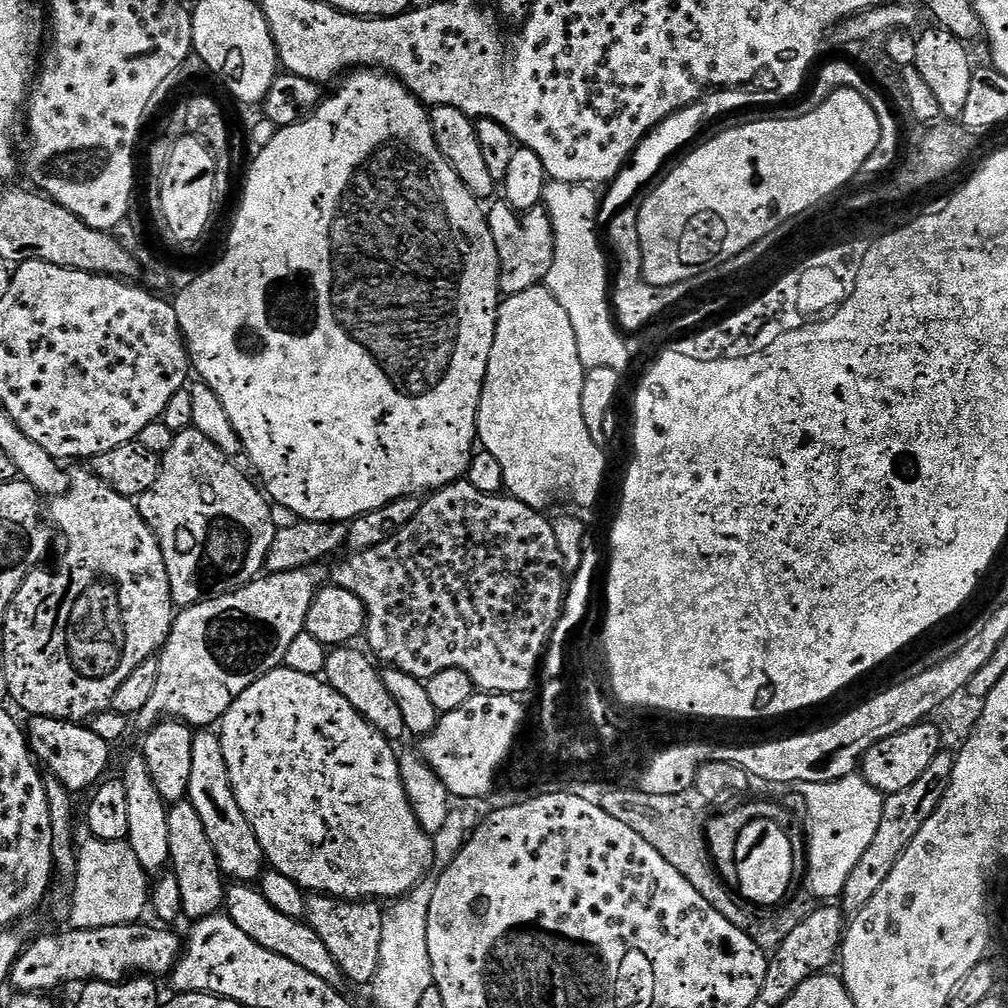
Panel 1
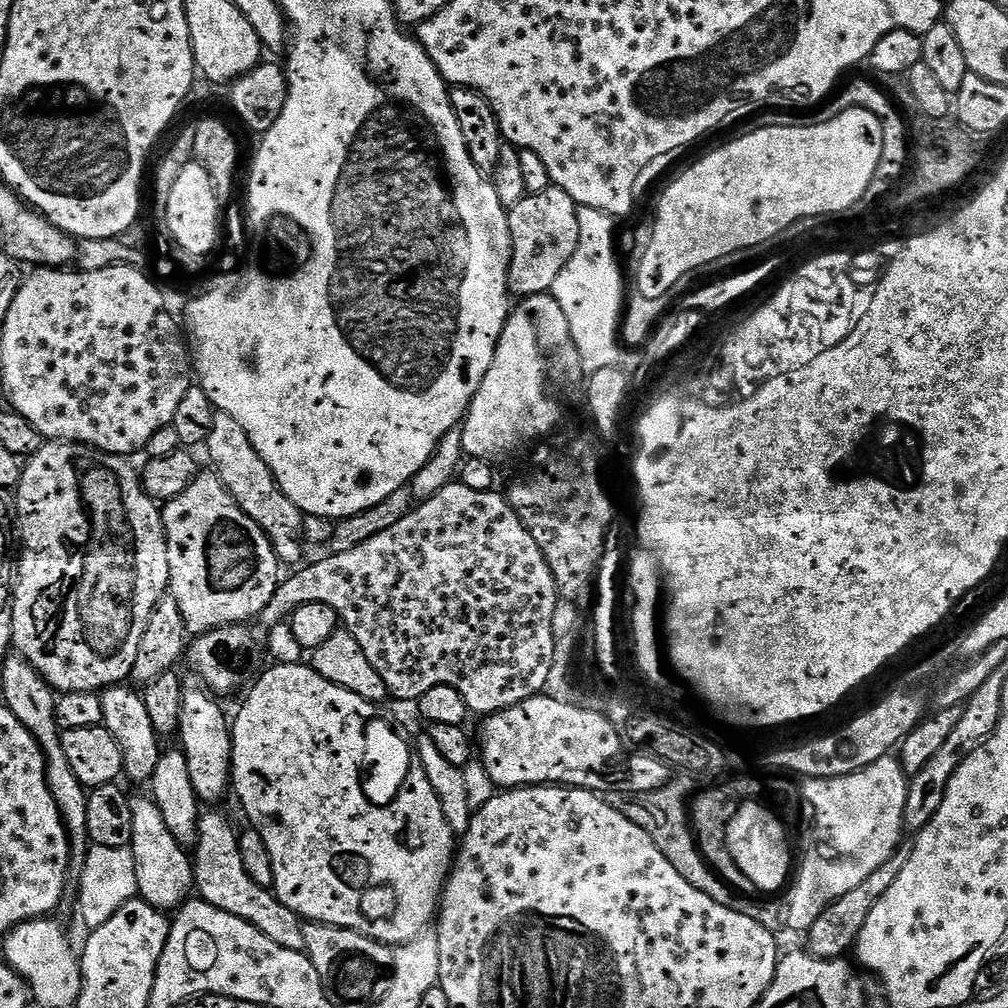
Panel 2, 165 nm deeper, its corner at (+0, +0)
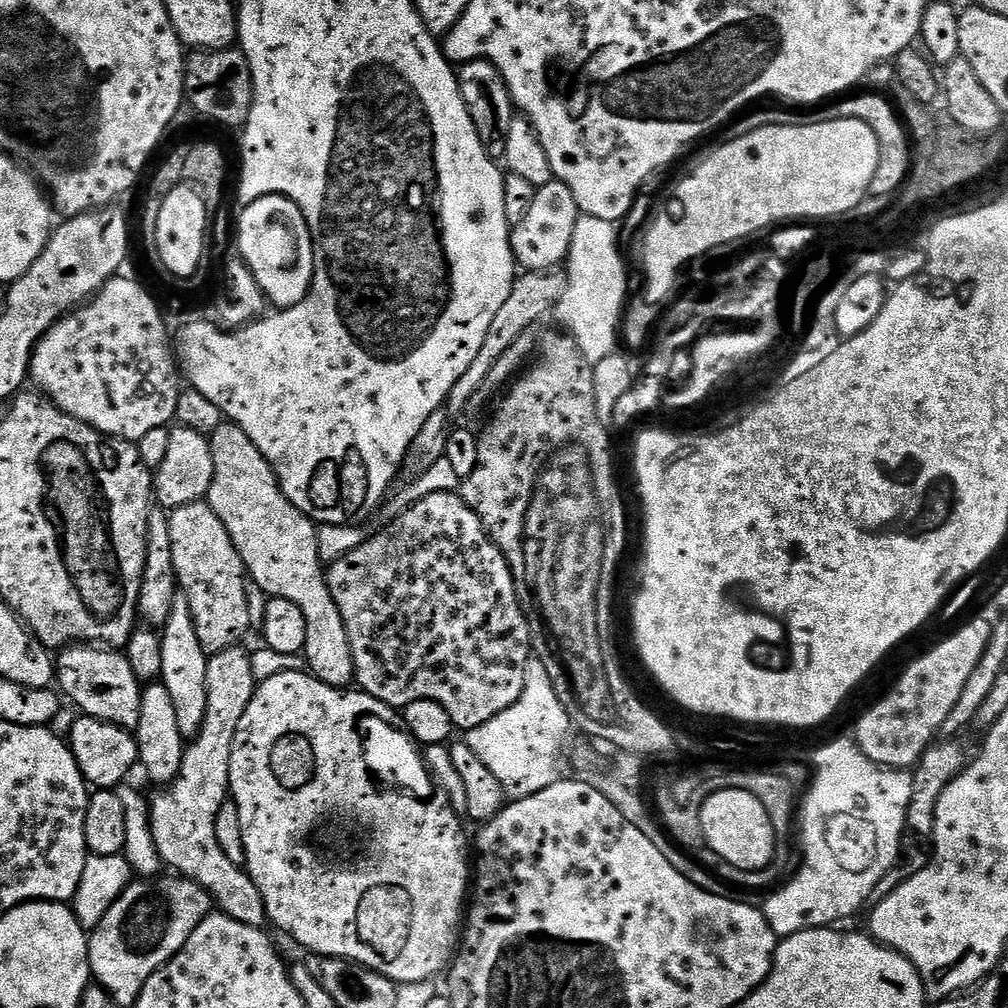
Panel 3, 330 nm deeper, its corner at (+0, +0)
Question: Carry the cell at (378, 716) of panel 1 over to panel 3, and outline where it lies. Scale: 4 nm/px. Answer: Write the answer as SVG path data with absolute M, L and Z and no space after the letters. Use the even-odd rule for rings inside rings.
M225 422L214 430L210 437L214 454L214 482L210 482L206 502L222 518L222 526L230 534L234 546L244 563L244 571L251 583L260 588L273 600L286 598L286 602L294 602L298 610L306 617L306 646L302 653L307 671L324 684L341 690L347 689L356 679L354 670L354 654L350 654L350 634L346 634L346 622L342 622L342 610L338 610L338 602L334 602L334 594L330 594L326 579L326 565L320 561L318 554L318 525L311 520L290 498L286 498L280 489L278 478L262 458L262 450L246 438L242 429L231 422Z

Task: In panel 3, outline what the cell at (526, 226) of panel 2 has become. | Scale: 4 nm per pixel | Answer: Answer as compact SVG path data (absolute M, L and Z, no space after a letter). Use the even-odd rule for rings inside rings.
M553 178L550 183L537 188L534 203L526 218L512 229L512 252L517 265L524 272L550 272L559 269L568 259L568 251L574 238L574 226L580 221L582 213L574 194L562 181Z

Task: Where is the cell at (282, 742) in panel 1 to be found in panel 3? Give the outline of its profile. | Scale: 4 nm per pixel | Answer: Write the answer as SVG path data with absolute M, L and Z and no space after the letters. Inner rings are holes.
M307 671L274 674L270 678L257 683L256 692L252 696L250 706L246 706L246 714L242 714L242 722L238 722L238 734L234 734L234 746L230 754L230 782L228 787L231 795L234 797L234 802L238 806L238 818L242 818L242 842L246 850L246 858L244 859L246 871L252 877L252 880L256 883L258 890L262 894L262 902L264 903L268 920L271 923L276 923L294 943L301 944L304 948L309 948L307 950L309 953L317 956L333 956L343 960L352 960L356 964L366 966L370 970L390 978L399 986L401 984L417 984L423 980L431 981L433 978L436 978L432 976L438 975L440 971L441 975L449 967L450 961L457 951L458 937L462 932L462 917L466 912L466 897L470 892L470 840L469 837L468 840L464 837L464 828L460 825L461 817L452 809L450 802L445 796L436 794L433 800L428 800L432 796L432 784L434 788L433 777L426 767L426 761L416 741L408 735L407 731L401 730L399 727L396 729L394 725L387 724L384 721L392 720L395 716L397 719L397 709L391 708L390 705L384 704L380 700L375 700L373 696L367 696L366 693L359 690L341 690L329 684L324 684Z

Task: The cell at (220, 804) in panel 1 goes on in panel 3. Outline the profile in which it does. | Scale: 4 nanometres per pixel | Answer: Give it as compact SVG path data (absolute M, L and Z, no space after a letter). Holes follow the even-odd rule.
M183 594L174 598L174 610L170 610L170 618L162 630L162 674L160 680L170 690L170 698L174 698L174 711L178 718L178 730L182 730L185 738L195 738L200 733L202 722L206 718L206 666L208 653L202 650L202 642L198 642L198 630L194 630L194 618L190 614L188 599Z

